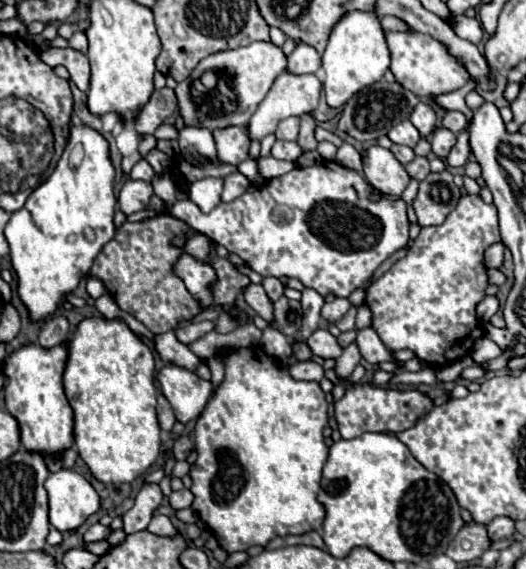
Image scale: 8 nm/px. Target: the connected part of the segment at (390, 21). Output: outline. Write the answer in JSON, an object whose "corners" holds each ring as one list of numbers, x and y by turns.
{"corners":[[383,16,381,18,381,26,385,28,385,30,399,30,399,32,403,32,403,28,407,28,407,32,413,32,413,28,409,26,409,24,405,24,405,22,401,22,399,18,395,18,395,16]]}

